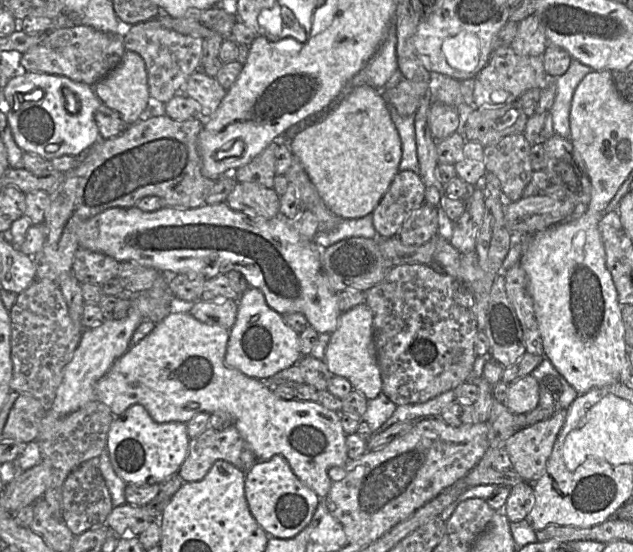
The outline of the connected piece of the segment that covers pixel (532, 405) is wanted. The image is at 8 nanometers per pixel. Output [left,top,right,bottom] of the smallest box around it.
[505,375,539,414]

